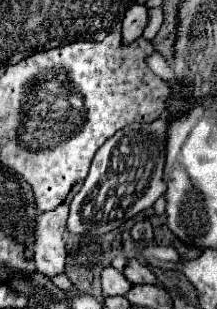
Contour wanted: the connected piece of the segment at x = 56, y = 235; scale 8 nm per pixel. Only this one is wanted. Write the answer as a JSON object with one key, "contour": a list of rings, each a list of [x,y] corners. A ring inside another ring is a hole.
{"contour":[[[61,203],[59,207],[41,213],[39,219],[35,219],[35,265],[37,271],[55,277],[63,273],[65,267],[65,243],[63,243],[63,231],[67,225],[69,207]]]}

